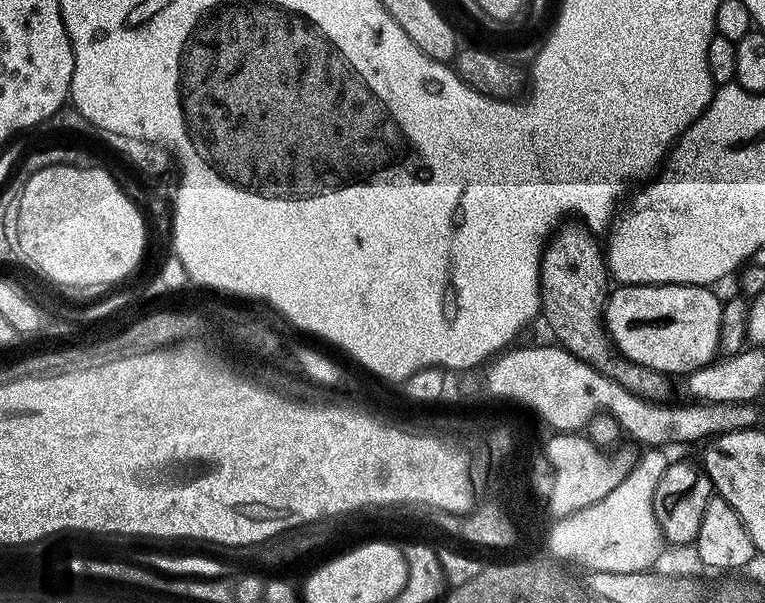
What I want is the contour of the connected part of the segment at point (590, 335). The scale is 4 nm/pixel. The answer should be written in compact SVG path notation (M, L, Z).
M576 224L561 227L547 241L540 257L538 293L542 316L544 314L548 319L559 346L572 352L577 360L586 361L601 376L618 382L618 386L625 388L631 396L653 402L667 401L669 377L665 373L635 364L616 351L603 321L606 293L610 288L606 256L601 245L600 248L596 245L597 237L588 228Z

